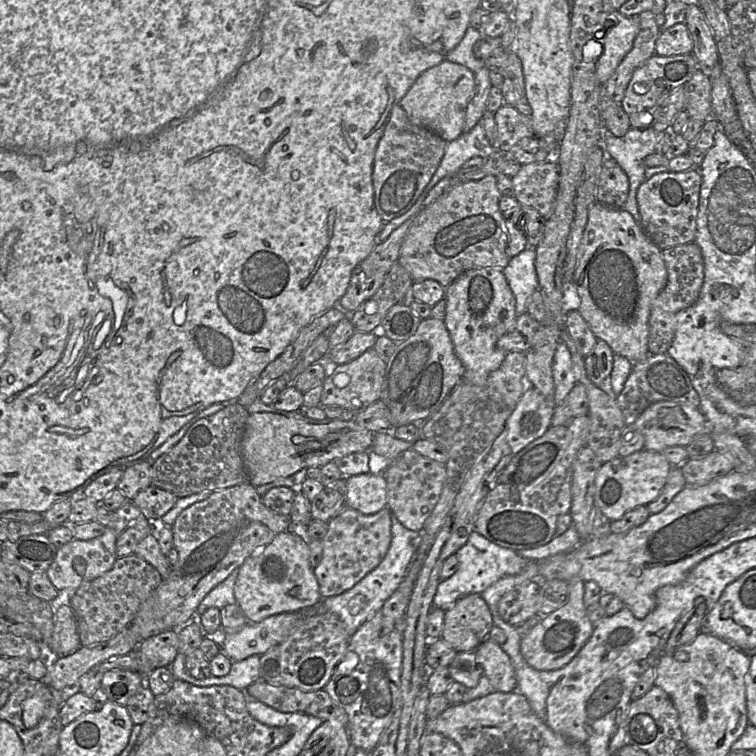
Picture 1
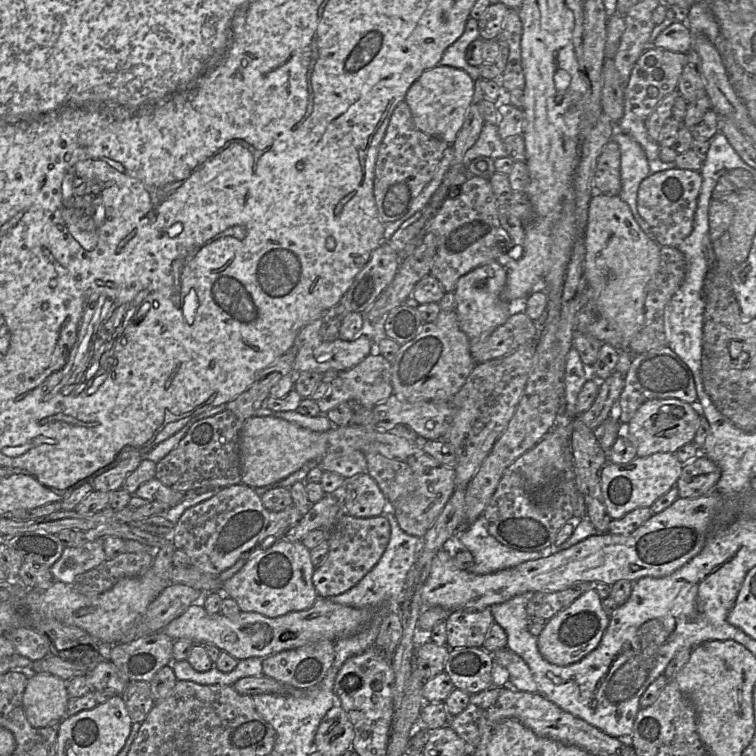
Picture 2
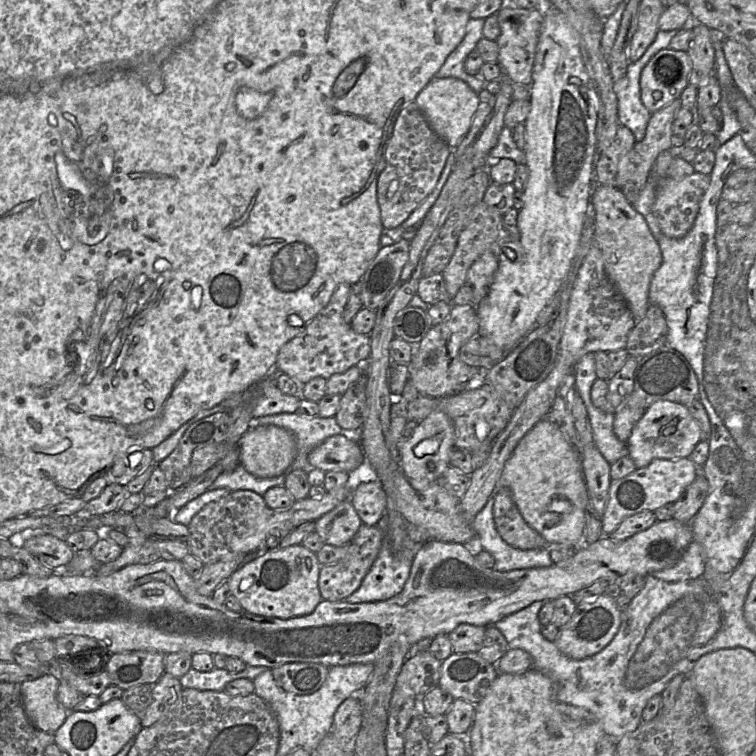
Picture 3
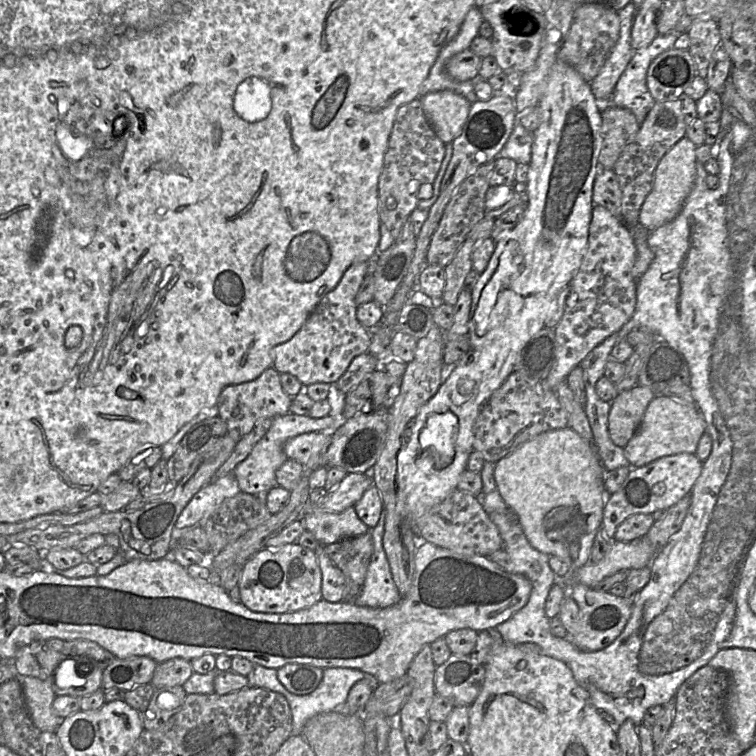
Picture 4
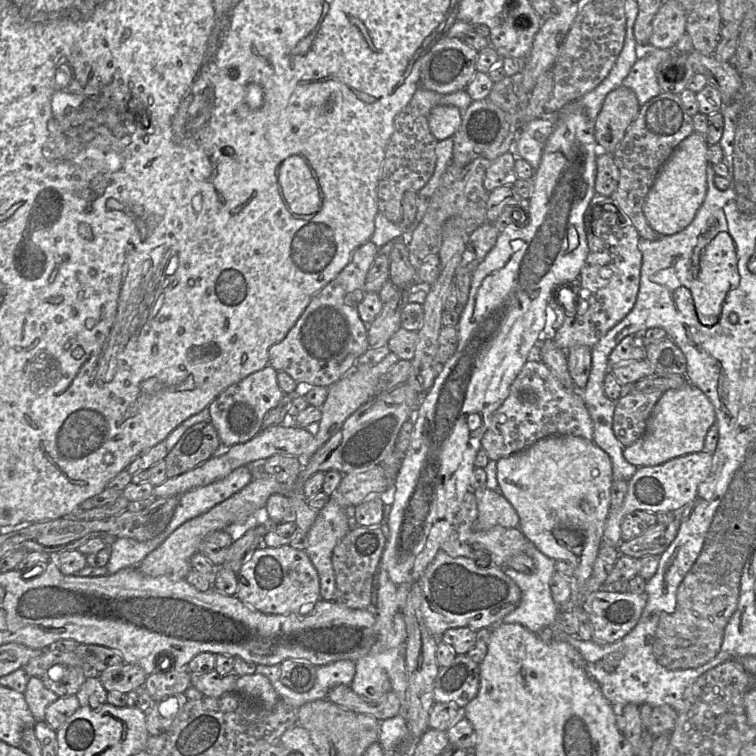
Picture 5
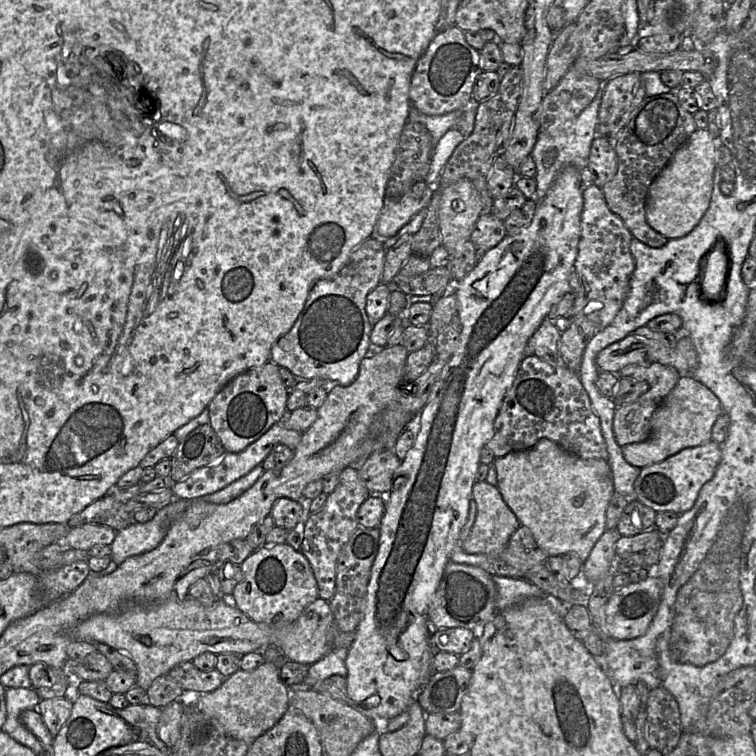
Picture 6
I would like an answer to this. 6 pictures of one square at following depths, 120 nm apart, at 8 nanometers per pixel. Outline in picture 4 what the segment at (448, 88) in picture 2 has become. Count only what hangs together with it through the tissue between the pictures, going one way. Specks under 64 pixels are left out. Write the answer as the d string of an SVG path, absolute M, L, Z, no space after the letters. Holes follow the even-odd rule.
M450 90L430 92L419 99L436 135L444 144L452 143L462 131L471 103Z

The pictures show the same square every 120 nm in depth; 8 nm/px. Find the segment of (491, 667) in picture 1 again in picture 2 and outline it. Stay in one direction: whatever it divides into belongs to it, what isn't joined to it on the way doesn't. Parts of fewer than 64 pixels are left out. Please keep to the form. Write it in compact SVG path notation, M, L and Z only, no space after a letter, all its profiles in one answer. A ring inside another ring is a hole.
M505 647L491 653L493 662L504 666L509 672L508 686L517 691L537 692L537 685L525 661Z

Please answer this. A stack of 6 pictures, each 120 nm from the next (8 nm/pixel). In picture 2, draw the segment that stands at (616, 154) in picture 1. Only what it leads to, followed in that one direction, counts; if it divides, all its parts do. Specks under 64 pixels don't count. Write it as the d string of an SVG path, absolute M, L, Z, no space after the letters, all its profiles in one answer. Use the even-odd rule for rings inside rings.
M618 125L612 141L618 144L621 151L622 189L618 196L628 204L635 220L643 231L651 239L655 240L650 226L639 215L637 208L639 189L643 182L651 175L646 152L634 138L621 131Z

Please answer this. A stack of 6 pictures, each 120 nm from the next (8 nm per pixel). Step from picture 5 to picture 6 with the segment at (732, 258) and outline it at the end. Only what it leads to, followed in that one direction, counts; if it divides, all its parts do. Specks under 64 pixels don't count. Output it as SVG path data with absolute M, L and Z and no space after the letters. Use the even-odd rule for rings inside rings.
M722 240L711 247L705 265L700 270L700 290L708 301L717 301L725 287L729 257Z

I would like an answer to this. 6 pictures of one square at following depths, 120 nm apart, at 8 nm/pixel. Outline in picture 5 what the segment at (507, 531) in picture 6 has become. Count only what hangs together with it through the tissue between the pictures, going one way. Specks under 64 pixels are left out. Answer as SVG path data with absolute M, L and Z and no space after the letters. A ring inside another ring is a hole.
M486 486L474 490L477 500L478 516L474 524L475 530L488 530L495 526L517 528L519 516L512 505L499 491Z

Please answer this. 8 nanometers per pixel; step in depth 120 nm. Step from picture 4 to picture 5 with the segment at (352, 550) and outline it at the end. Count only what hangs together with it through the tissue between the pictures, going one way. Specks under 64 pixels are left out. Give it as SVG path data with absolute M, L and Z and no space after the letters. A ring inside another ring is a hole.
M353 526L334 547L332 565L335 575L334 602L350 609L370 608L374 578L386 543L384 531L380 526Z

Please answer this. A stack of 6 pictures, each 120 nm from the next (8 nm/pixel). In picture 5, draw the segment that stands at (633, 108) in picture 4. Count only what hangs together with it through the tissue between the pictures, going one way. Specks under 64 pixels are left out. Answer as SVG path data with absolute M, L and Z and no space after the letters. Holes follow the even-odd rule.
M649 44L641 48L640 56L622 82L622 86L635 93L640 106L663 93L657 81L657 68L662 61L678 54L676 49L658 49Z

